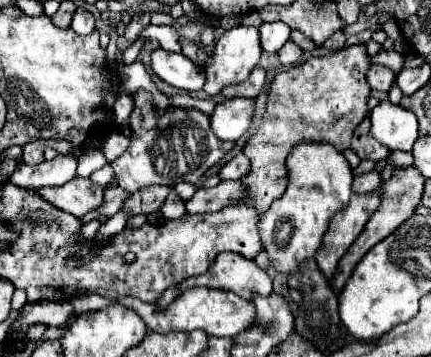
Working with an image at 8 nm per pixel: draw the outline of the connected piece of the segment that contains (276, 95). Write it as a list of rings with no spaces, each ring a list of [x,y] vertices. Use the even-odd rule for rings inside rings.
[[[350,45],[336,53],[308,57],[304,63],[298,63],[274,77],[268,89],[262,123],[242,149],[250,159],[250,173],[242,177],[246,187],[246,195],[240,199],[242,205],[254,207],[258,213],[266,213],[270,203],[284,193],[288,183],[286,157],[298,141],[324,139],[334,143],[338,151],[350,149],[350,139],[356,125],[370,113],[366,107],[366,99],[370,97],[366,73],[370,65],[366,47]]]

